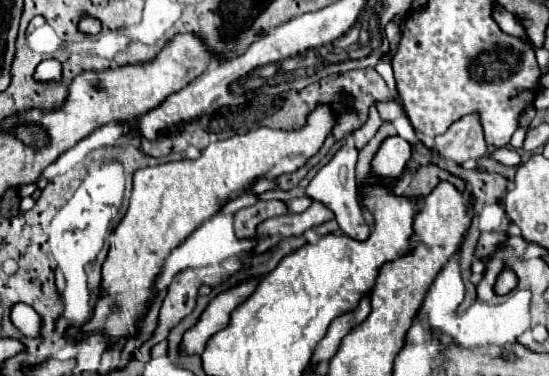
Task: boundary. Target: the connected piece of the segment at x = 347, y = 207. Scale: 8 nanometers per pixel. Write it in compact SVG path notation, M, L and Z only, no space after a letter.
M351 145L341 147L341 151L325 165L319 169L319 173L311 179L311 183L307 185L307 195L315 201L325 203L333 213L335 219L341 227L341 231L347 237L357 237L357 241L365 241L365 237L369 237L369 229L371 225L363 223L363 213L357 201L357 187L355 187L355 163L357 163L357 149Z

